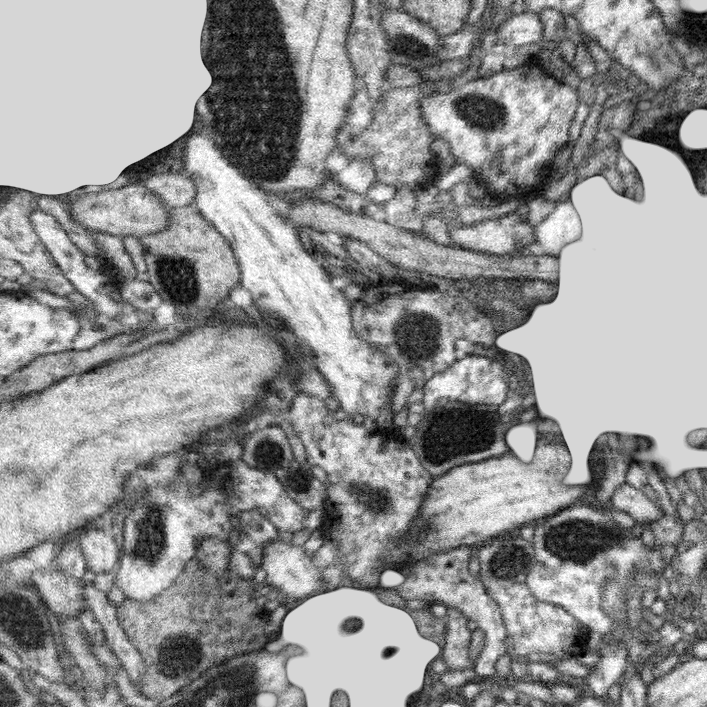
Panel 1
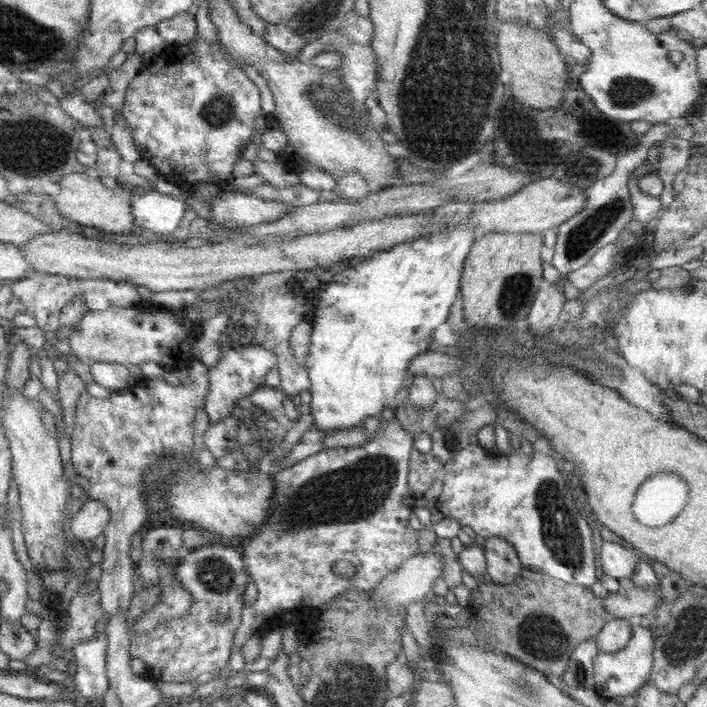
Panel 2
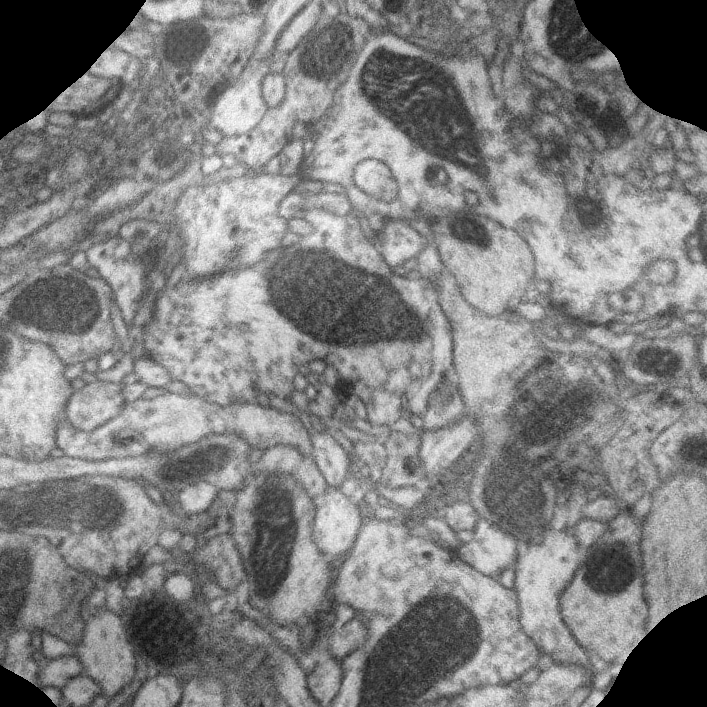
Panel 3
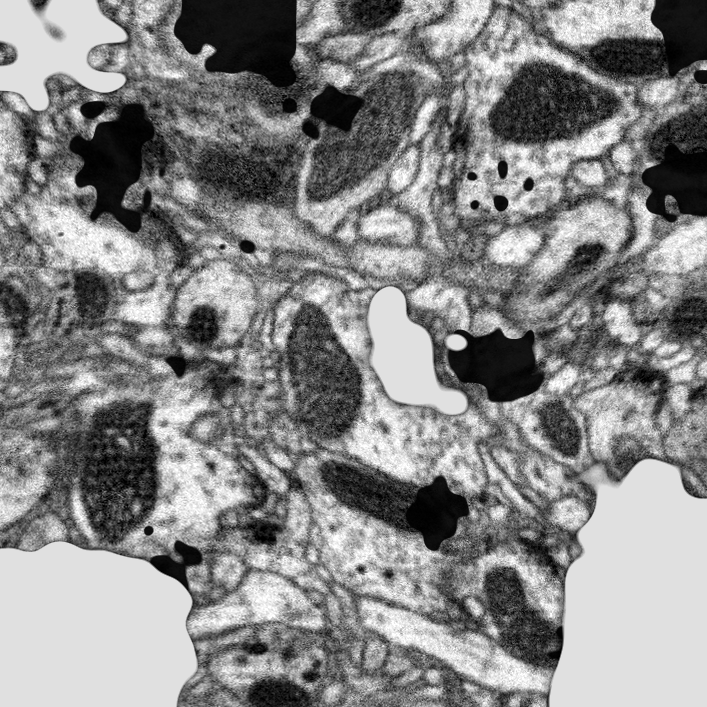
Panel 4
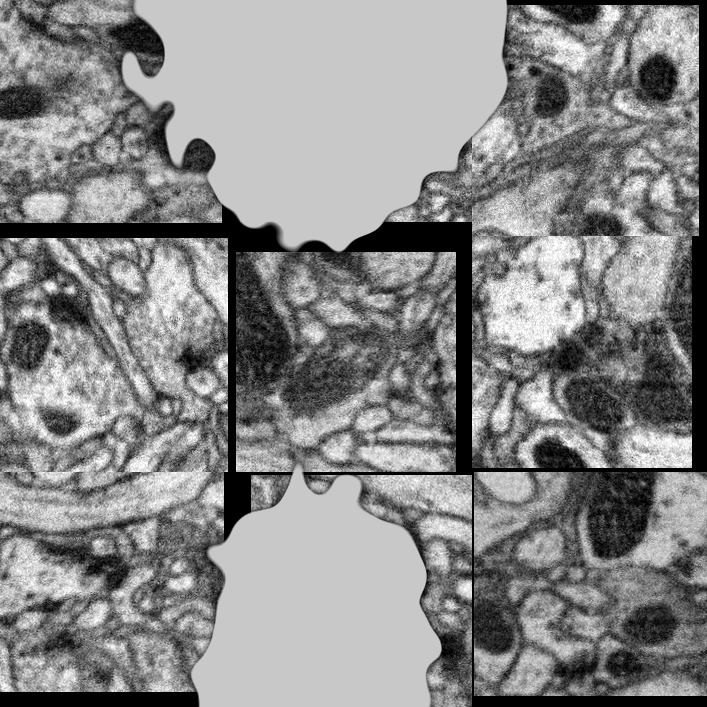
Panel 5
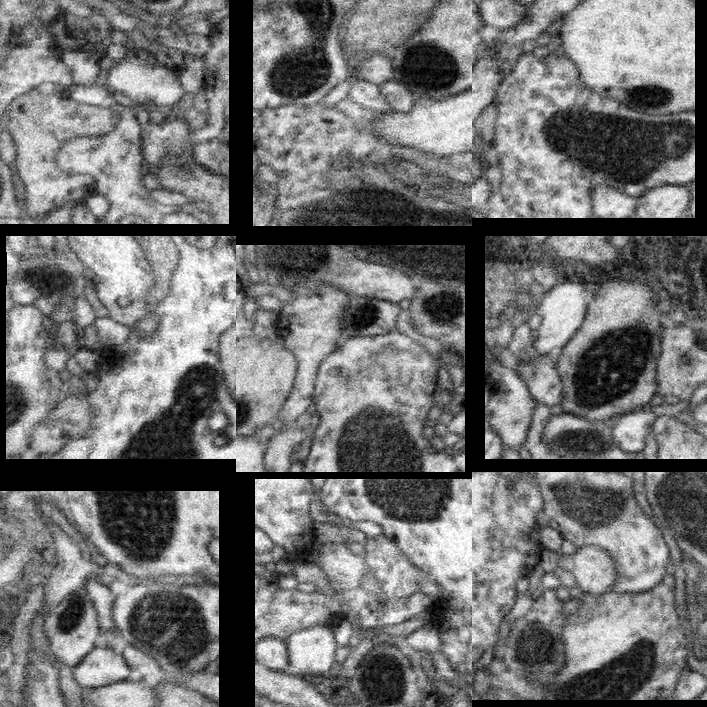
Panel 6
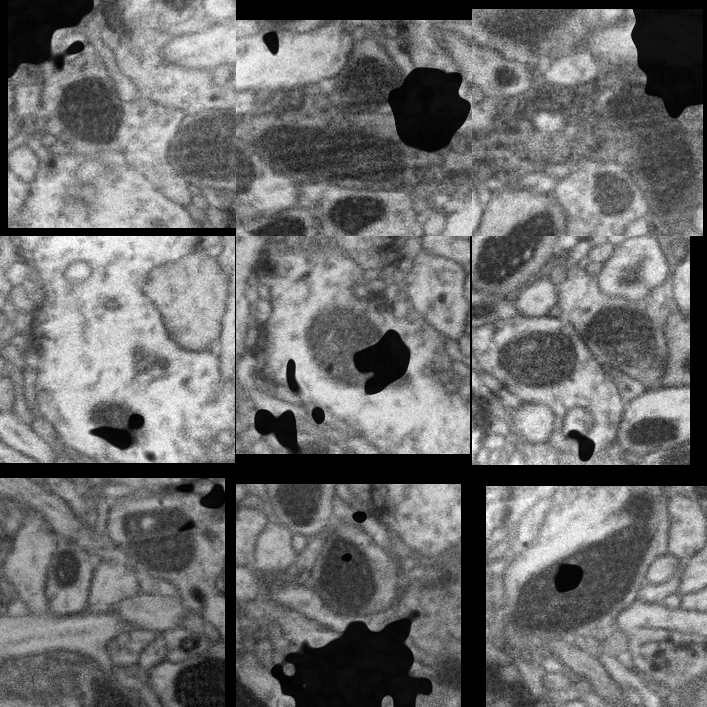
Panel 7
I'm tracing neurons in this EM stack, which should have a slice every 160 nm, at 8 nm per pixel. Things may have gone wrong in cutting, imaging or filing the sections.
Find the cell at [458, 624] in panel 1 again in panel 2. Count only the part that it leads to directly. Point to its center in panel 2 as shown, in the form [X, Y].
[283, 696]

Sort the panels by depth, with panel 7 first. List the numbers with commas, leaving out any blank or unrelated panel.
7, 6, 3, 4, 5, 2, 1

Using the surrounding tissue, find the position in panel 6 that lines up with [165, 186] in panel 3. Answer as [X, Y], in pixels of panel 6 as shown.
[407, 666]

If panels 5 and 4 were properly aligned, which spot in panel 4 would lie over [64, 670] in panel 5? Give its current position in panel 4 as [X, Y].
[538, 441]

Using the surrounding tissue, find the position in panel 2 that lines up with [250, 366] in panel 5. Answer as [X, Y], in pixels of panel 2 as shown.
[444, 113]

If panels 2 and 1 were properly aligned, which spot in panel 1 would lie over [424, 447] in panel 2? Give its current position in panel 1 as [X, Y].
[302, 465]

